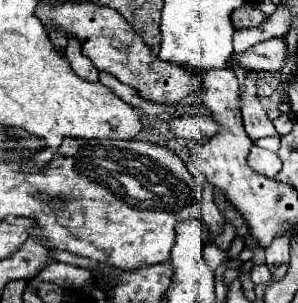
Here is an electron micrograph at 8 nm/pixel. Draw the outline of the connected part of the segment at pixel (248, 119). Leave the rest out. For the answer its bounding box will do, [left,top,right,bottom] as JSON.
[242,71,276,143]

